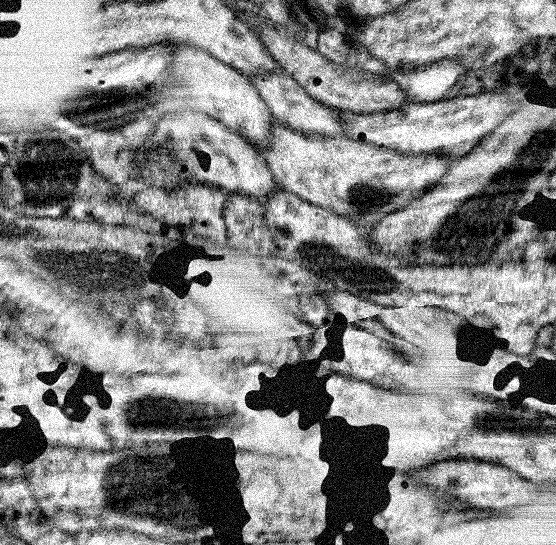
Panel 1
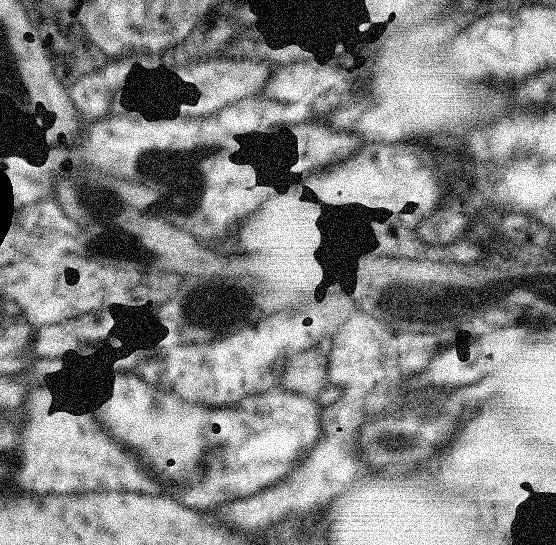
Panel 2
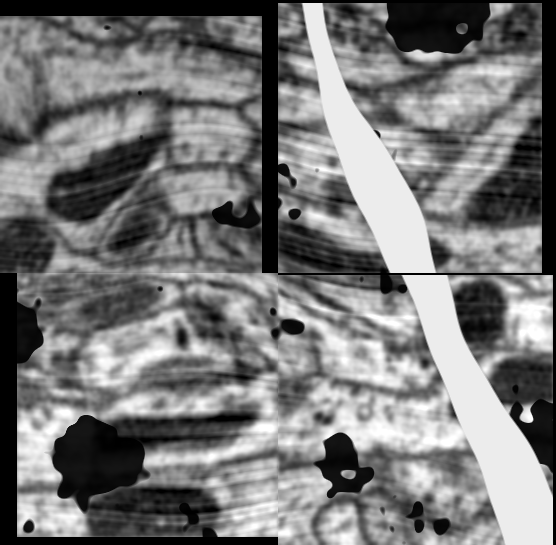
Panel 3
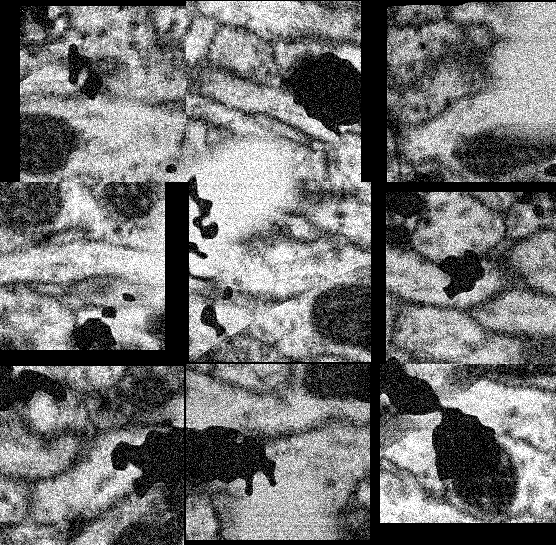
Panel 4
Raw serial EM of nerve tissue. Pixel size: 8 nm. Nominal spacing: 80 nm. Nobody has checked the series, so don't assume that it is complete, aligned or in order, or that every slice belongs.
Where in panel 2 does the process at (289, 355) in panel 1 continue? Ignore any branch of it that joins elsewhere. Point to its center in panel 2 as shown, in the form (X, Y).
(307, 372)

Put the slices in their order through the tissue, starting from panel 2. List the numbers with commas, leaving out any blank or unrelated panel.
2, 1, 3, 4

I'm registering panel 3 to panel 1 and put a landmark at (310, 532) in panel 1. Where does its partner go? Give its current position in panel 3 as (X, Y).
(296, 532)

